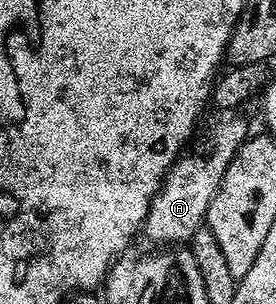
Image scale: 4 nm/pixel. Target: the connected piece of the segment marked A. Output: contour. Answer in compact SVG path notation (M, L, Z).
M226 116L210 132L212 140L198 144L194 153L181 155L171 166L161 188L154 194L149 214L143 222L143 235L154 246L180 246L194 237L205 223L212 197L219 190L235 153L249 137L247 124L238 116Z

